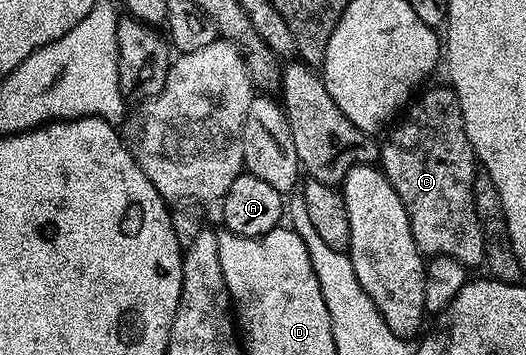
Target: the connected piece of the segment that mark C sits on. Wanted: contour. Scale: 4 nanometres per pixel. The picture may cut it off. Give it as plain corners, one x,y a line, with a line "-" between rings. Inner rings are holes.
443,84
426,90
410,103
409,109
402,115
403,123
388,136
387,143
382,143
381,169
393,184
397,196
401,196
401,204
405,204
413,240
422,254
452,258
468,268
482,267
487,243
483,241
483,225
475,207
477,159
465,132
465,120
461,116
459,101
450,85

